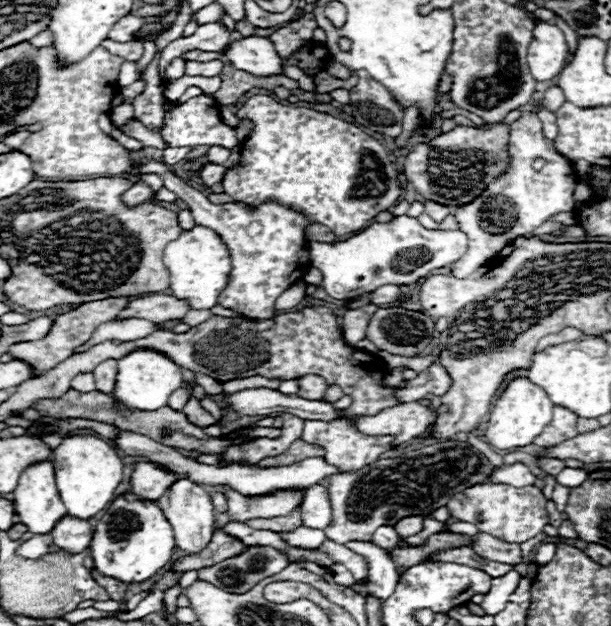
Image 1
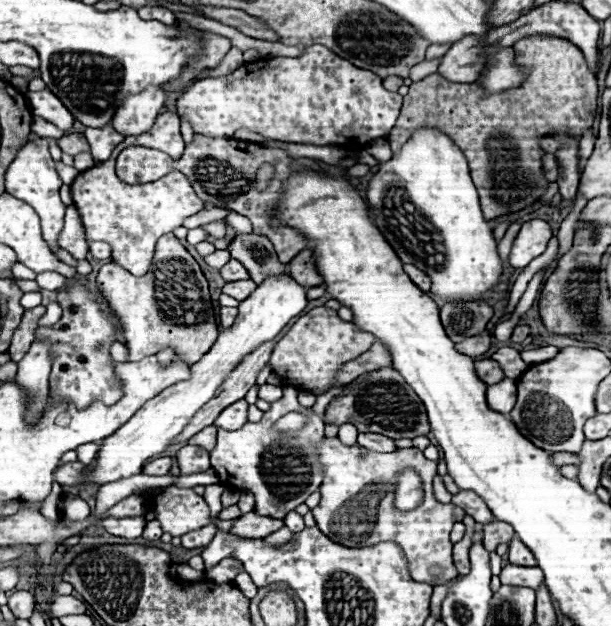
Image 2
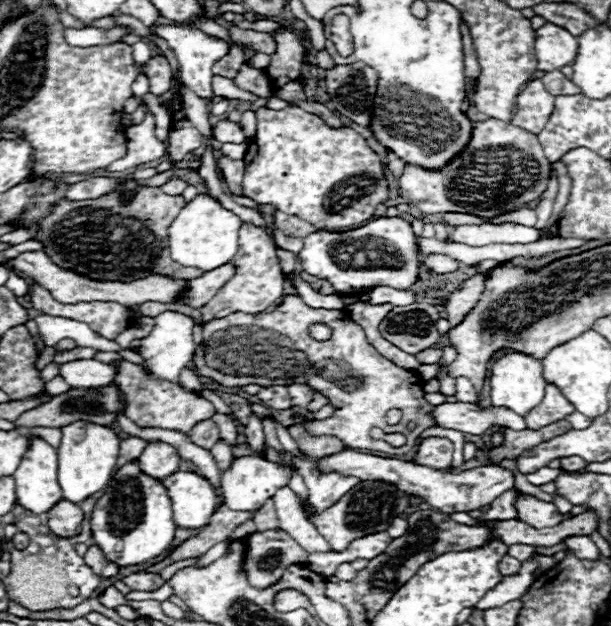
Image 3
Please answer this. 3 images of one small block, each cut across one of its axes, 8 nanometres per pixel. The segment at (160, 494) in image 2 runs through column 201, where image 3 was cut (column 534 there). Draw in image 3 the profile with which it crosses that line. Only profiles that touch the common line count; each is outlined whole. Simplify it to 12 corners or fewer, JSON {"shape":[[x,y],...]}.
{"shape":[[518,492],[516,518],[532,528],[556,526],[562,514],[552,502]]}

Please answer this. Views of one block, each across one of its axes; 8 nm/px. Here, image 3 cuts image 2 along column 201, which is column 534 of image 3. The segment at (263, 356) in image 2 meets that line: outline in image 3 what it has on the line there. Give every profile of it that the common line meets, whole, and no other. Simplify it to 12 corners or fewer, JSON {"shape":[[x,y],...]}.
{"shape":[[548,384],[544,402],[526,416],[526,428],[540,430],[564,420],[574,406]]}

